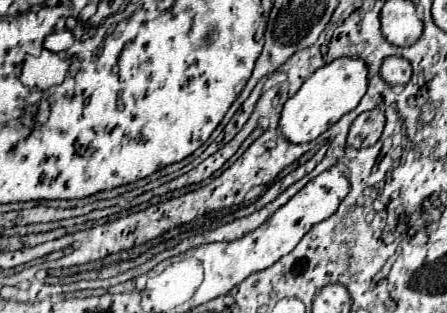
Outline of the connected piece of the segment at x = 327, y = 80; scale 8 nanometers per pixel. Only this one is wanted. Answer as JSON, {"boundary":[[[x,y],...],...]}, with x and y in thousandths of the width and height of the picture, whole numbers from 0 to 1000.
{"boundary":[[[758,185],[705,224],[664,288],[664,300],[655,300],[638,326],[624,377],[624,415],[655,460],[696,454],[727,415],[736,415],[754,383],[763,383],[763,371],[794,351],[817,294],[821,294],[821,211],[794,185]]]}

